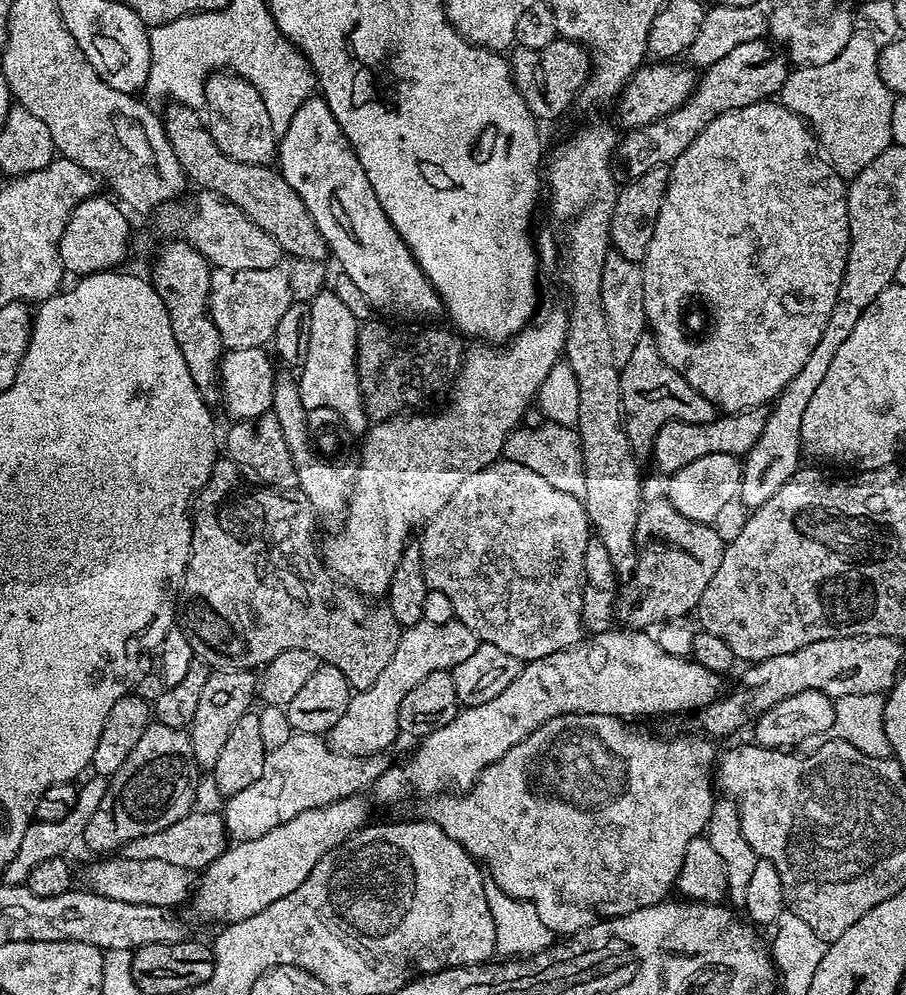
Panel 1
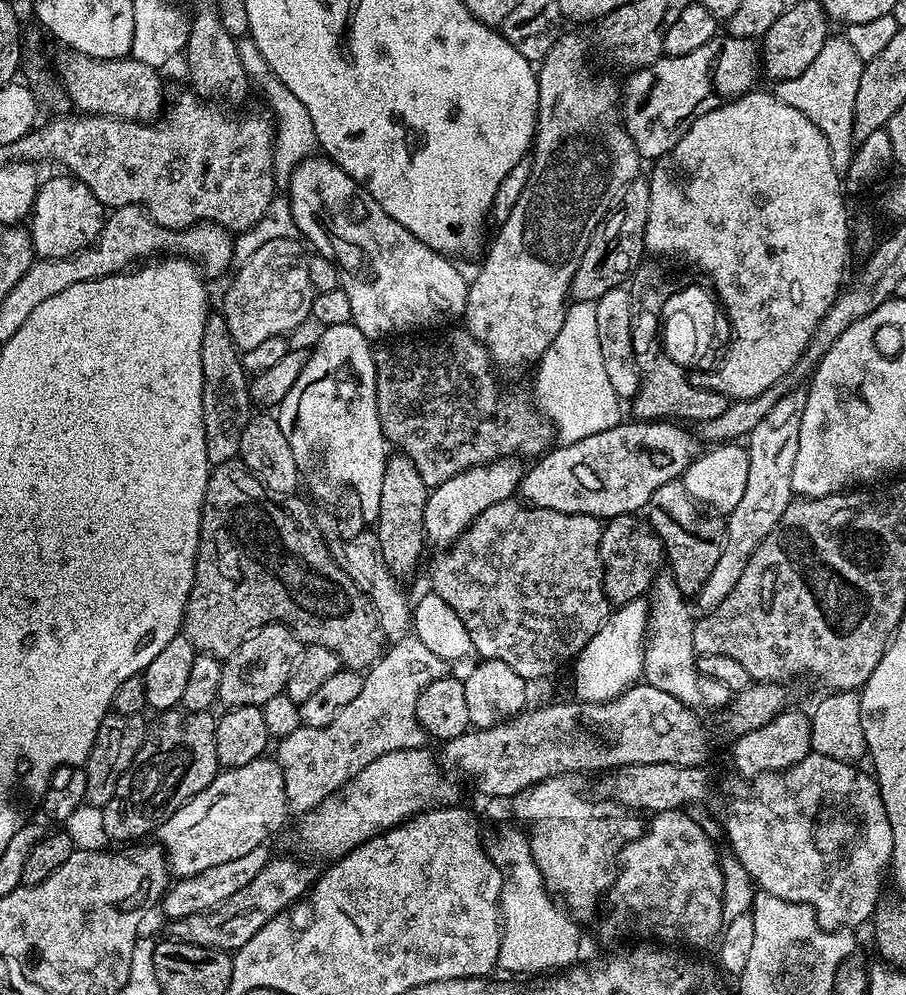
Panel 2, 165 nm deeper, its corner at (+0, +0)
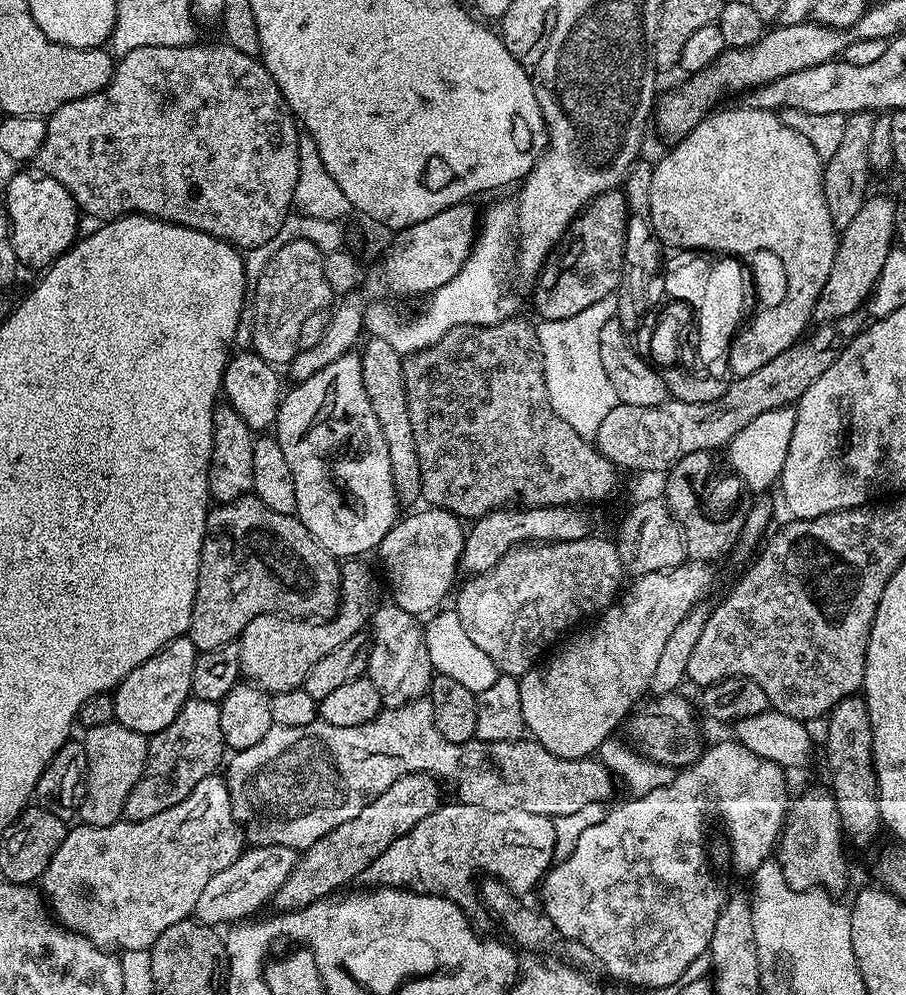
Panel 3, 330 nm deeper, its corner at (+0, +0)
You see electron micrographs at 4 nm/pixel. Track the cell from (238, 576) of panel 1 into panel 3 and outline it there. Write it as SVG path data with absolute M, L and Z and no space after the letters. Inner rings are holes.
M255 494L238 498L229 504L216 504L208 513L204 545L200 555L198 586L187 635L194 642L197 653L231 644L259 616L279 614L289 618L327 618L340 605L340 564L306 530L296 516L278 514L270 510Z

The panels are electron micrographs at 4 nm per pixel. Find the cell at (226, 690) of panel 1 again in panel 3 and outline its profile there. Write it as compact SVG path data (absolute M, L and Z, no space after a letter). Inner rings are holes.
M348 558L340 564L340 605L333 616L319 622L279 614L254 618L238 637L241 673L269 694L302 688L306 674L310 674L318 658L326 658L326 654L342 646L346 638L359 636L369 627L378 599L376 576L364 563L360 558Z

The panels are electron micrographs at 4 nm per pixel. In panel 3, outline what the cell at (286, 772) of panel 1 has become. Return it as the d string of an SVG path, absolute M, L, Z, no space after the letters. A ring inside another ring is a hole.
M220 774L202 778L202 782L198 782L198 786L194 786L194 790L190 790L190 794L186 798L182 798L182 802L178 802L178 806L170 806L170 810L162 810L162 814L154 814L154 818L130 820L119 824L111 824L111 826L90 826L81 823L79 827L69 827L62 846L58 846L54 858L50 858L50 866L46 866L42 877L42 885L44 884L42 892L50 905L51 915L63 927L77 932L79 936L86 937L100 948L119 950L121 953L128 950L151 949L153 942L162 934L162 930L170 930L170 926L174 926L174 922L189 919L195 913L196 903L202 895L202 890L206 890L206 882L210 882L210 878L214 878L214 874L222 874L222 870L226 870L226 866L233 864L246 847L244 833L240 823L236 821L236 812L232 809L232 803L230 802L228 781Z

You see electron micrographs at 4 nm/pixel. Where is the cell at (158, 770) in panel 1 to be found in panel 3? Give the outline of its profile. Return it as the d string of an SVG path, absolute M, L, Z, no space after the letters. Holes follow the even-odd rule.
M189 698L182 710L178 710L178 718L166 726L166 730L156 732L148 741L148 757L142 770L142 778L134 786L130 798L126 798L123 819L145 820L154 818L154 814L162 814L162 810L170 810L170 806L178 806L182 798L202 782L202 778L213 775L216 768L226 756L226 745L222 738L222 714L220 705L205 700Z

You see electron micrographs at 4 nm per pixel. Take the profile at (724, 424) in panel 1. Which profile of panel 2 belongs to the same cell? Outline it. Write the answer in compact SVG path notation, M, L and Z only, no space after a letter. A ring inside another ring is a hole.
M622 422L618 426L614 426L610 430L602 430L602 434L590 434L590 438L582 438L582 442L570 442L569 444L560 444L559 446L549 447L548 451L543 453L535 461L536 464L532 469L530 467L523 473L518 489L518 496L523 503L534 508L545 508L546 510L558 510L562 514L582 514L583 516L594 516L601 521L607 522L613 520L616 516L626 516L629 514L639 513L641 510L647 509L650 498L654 494L654 490L658 490L658 486L666 486L666 482L671 480L680 480L686 469L696 461L696 457L702 451L702 444L695 435L692 436L688 432L683 432L683 427L677 426L672 422Z

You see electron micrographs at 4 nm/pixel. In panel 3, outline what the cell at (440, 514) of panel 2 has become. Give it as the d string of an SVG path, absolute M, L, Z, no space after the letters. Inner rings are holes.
M431 506L402 519L391 528L377 548L391 585L392 602L415 616L429 615L448 594L459 571L466 528L461 517Z

